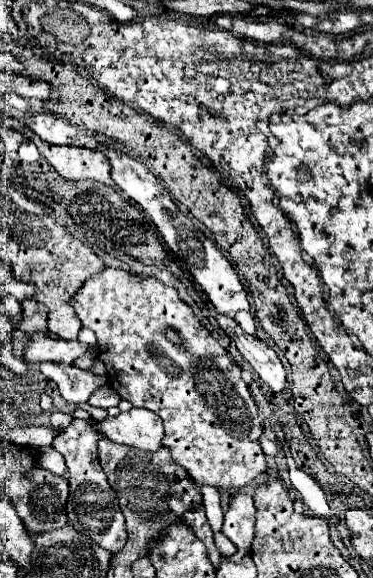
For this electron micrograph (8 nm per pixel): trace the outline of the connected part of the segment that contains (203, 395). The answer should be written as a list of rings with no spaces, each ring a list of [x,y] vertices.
[[[103,268],[97,276],[91,276],[89,280],[85,280],[85,284],[81,286],[81,290],[73,296],[71,300],[79,320],[83,326],[91,328],[97,336],[97,358],[107,366],[107,376],[109,376],[109,384],[111,388],[123,398],[123,400],[129,400],[135,408],[147,408],[151,412],[155,412],[161,420],[163,420],[163,426],[165,426],[165,436],[163,436],[163,446],[171,448],[171,456],[175,458],[175,462],[179,466],[183,466],[189,476],[193,478],[195,484],[199,486],[215,486],[215,488],[243,488],[247,486],[251,480],[255,480],[259,474],[265,472],[265,454],[259,446],[259,436],[263,434],[263,426],[261,426],[261,420],[257,416],[257,404],[249,392],[249,386],[247,382],[241,378],[241,366],[229,358],[229,352],[211,336],[211,332],[197,320],[197,316],[193,314],[191,306],[185,304],[179,296],[177,296],[177,290],[171,288],[171,286],[165,286],[161,284],[159,280],[155,278],[143,278],[143,276],[137,276],[137,274],[129,274],[127,270],[123,268]]]

